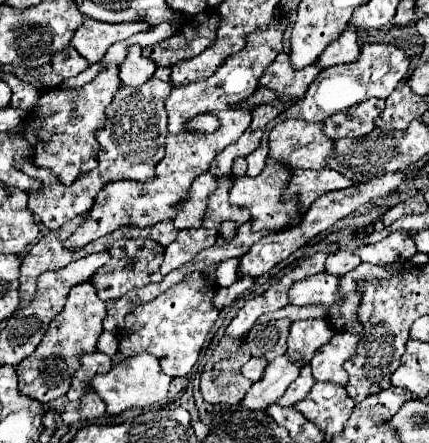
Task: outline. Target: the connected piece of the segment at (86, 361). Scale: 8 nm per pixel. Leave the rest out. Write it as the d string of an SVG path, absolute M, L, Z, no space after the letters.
M92 352L92 354L80 354L80 368L74 372L72 382L70 382L70 390L68 390L68 400L80 400L80 396L84 394L84 384L90 384L90 378L94 374L104 374L112 368L112 360L110 356L102 354L102 352Z

